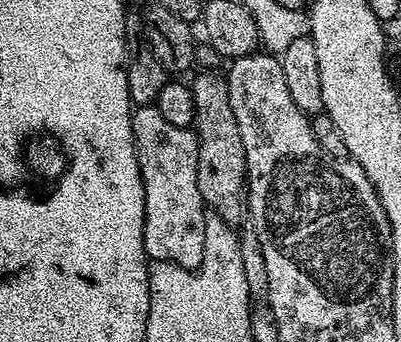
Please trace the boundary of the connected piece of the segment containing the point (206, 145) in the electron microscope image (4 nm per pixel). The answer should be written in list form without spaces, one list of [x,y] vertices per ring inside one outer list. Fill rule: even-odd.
[[[221,73],[198,74],[194,82],[189,83],[189,88],[194,105],[192,129],[198,135],[196,184],[200,188],[203,203],[217,217],[222,218],[234,228],[244,218],[244,199],[248,194],[248,183],[244,144],[240,140],[240,128],[236,125],[236,115],[232,113],[232,104],[228,100],[228,84]]]

